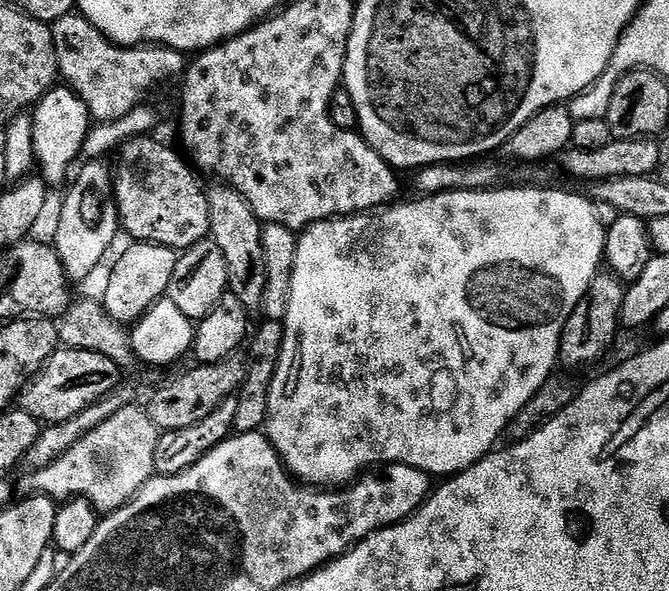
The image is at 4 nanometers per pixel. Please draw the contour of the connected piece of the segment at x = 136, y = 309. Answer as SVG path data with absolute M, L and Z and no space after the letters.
M129 243L129 248L116 260L108 285L104 288L102 303L106 314L121 326L134 326L148 310L168 295L170 278L178 259L177 249L161 244Z

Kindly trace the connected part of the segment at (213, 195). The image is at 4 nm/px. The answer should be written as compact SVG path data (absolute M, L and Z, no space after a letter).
M220 182L215 186L217 188L207 189L212 227L210 238L216 243L218 250L226 254L228 291L238 298L238 302L242 302L242 306L249 310L259 309L263 305L266 290L266 266L262 262L262 221L242 196L227 184Z

